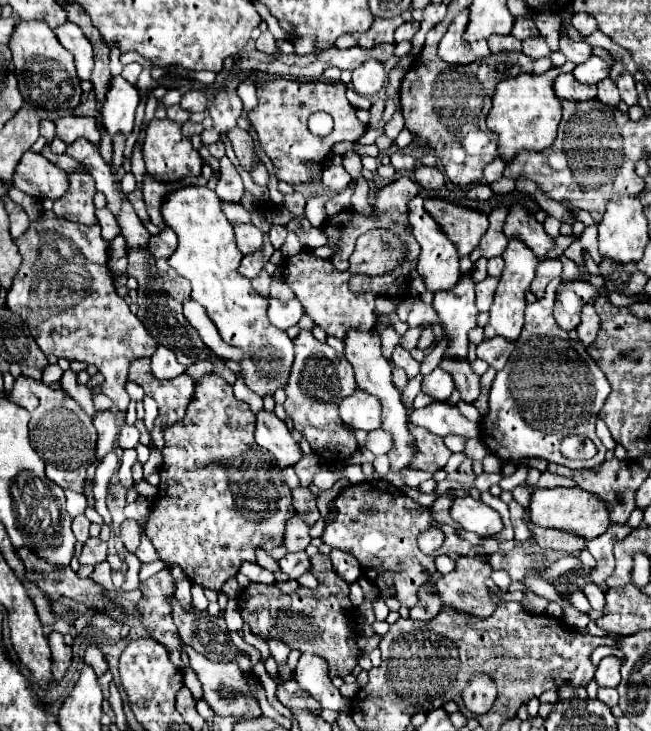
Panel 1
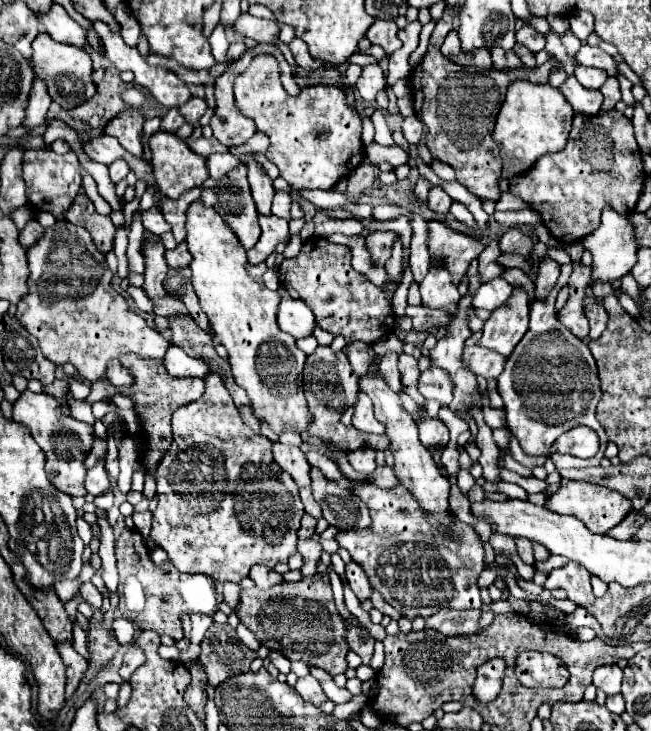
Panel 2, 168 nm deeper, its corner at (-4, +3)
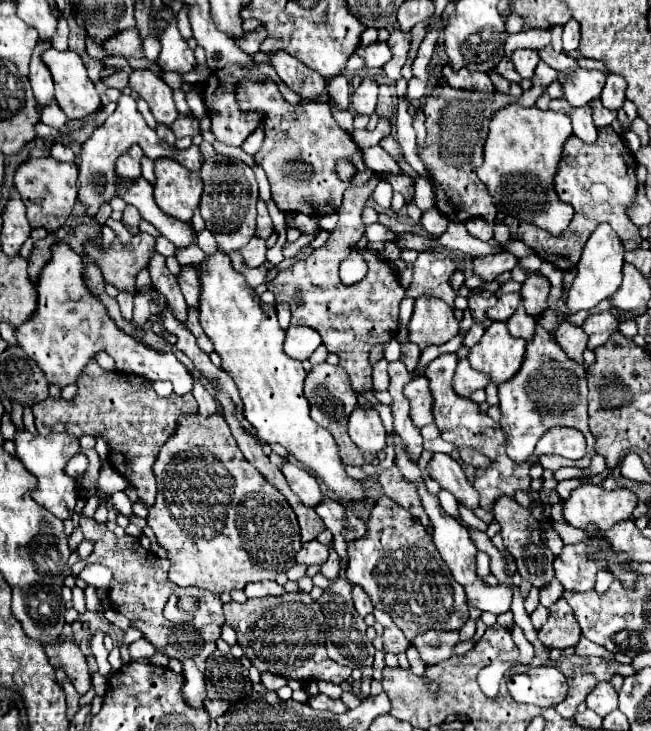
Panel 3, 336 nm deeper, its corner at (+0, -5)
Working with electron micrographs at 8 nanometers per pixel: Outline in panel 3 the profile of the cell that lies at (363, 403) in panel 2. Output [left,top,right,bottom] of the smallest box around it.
[349,408,385,452]

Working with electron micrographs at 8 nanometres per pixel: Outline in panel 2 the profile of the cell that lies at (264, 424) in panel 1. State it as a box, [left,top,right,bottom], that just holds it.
[273,442,311,488]

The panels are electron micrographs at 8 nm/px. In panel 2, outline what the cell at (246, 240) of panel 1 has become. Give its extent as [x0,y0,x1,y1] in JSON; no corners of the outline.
[213,162,259,250]

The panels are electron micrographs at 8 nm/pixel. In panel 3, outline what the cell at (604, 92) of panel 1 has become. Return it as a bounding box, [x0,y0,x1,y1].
[589,98,617,128]

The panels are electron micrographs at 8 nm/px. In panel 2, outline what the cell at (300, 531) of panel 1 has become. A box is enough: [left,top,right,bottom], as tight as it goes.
[297,538,323,576]

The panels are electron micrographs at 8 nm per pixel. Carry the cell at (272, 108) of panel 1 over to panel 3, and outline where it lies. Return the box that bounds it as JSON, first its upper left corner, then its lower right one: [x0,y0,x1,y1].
[235,78,371,214]

